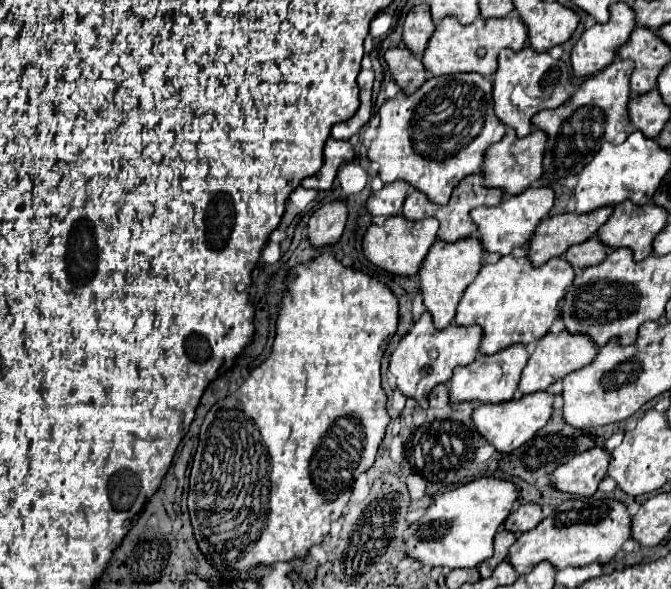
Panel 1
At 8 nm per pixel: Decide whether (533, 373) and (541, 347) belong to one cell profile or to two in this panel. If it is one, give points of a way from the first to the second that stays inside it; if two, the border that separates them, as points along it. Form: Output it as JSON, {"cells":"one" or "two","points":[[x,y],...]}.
{"cells":"one","points":[[532,372]]}

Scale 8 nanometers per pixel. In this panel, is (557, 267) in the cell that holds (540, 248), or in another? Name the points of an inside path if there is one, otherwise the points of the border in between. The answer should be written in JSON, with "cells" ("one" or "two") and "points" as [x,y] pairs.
{"cells":"two","points":[[527,256],[528,260],[530,261],[530,264],[535,267],[543,266],[546,262],[548,262],[548,260],[551,260],[552,258],[562,257]]}

